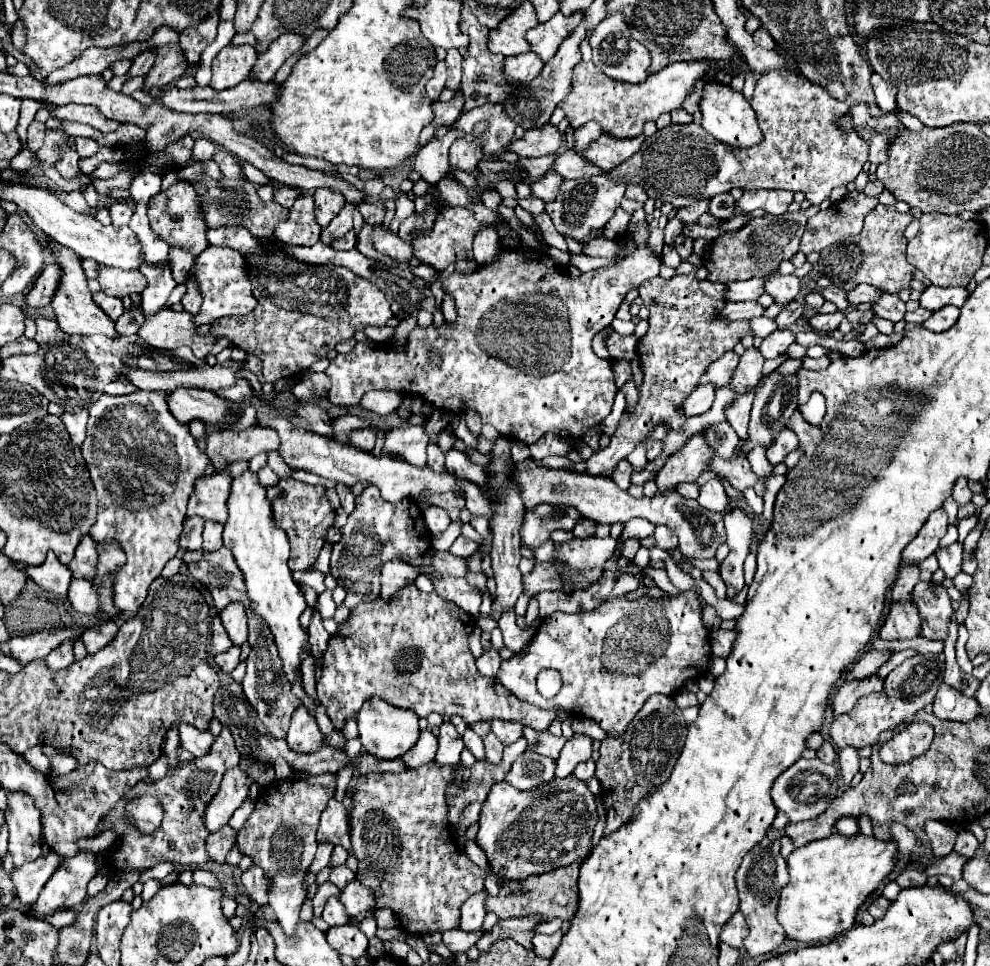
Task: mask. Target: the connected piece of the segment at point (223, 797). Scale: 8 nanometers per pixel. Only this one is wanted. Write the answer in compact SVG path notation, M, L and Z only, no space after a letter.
M237 767L223 775L217 795L211 799L203 813L203 823L211 833L219 831L223 825L229 823L233 811L241 807L241 803L247 799L251 783L253 779L247 779L247 775L243 775L243 771L239 771Z

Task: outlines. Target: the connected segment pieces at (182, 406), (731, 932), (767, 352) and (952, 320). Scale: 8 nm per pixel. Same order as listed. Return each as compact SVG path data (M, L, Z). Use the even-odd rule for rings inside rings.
M177 389L171 393L169 407L171 413L183 423L199 419L209 425L217 425L231 415L235 403L209 389Z
M739 911L739 913L735 913L735 915L725 923L725 929L723 929L723 933L721 933L721 941L727 941L727 945L741 949L747 931L749 931L749 927L747 927L747 923L745 923L745 915Z
M777 329L763 339L759 351L765 359L775 359L787 351L787 347L795 341L795 333L791 329Z
M943 307L943 309L939 309L939 311L935 311L927 321L923 321L921 324L917 323L907 323L905 326L905 333L907 331L911 331L917 327L925 327L925 329L929 329L929 331L945 331L945 329L949 329L949 327L953 327L955 323L957 323L957 319L959 319L959 309L957 307Z

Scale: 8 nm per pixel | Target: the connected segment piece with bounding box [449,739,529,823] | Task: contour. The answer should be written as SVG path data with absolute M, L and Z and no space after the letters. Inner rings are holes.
M517 739L515 743L507 745L503 751L503 759L497 765L491 765L487 761L475 763L471 767L465 767L463 771L459 771L459 783L455 783L455 787L451 787L451 807L449 807L449 819L451 823L461 819L463 809L473 803L479 801L483 803L487 799L487 793L491 789L491 785L495 781L503 781L505 775L511 771L513 761L523 755L529 749L527 739Z

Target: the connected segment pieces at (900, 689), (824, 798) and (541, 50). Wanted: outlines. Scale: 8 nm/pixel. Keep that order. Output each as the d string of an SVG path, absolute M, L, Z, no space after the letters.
M915 655L905 659L899 667L895 667L889 677L883 683L883 691L881 693L871 693L863 699L859 699L859 703L845 715L839 715L831 729L831 741L835 747L843 749L847 745L851 747L867 747L867 745L875 745L879 735L887 729L895 729L899 723L903 723L905 719L911 719L915 715L915 711L925 709L925 705L933 703L933 697L939 689L939 685L943 683L943 671L945 671L945 657L941 655Z
M799 759L775 781L775 787L771 789L771 797L775 799L775 805L779 807L779 811L787 813L791 823L819 817L821 813L827 811L833 799L839 797L839 785L841 785L839 773L823 771L823 765L825 763L819 759Z
M557 11L547 23L539 23L539 27L533 27L527 31L527 41L531 43L531 49L543 59L551 59L555 51L559 49L561 41L567 39L567 35L573 33L573 29L583 21L585 11L577 11L571 15L563 15Z

